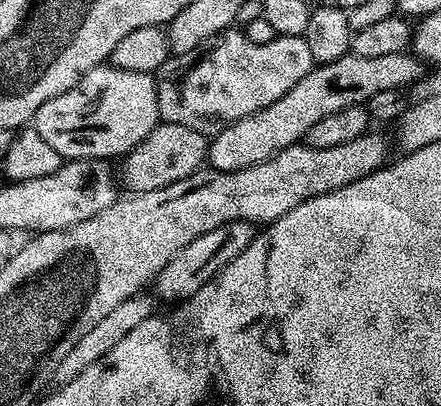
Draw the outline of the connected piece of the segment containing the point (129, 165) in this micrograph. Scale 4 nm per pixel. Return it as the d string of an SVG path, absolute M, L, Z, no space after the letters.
M161 121L155 129L151 129L151 133L147 133L147 137L143 137L143 141L139 141L139 145L135 145L135 149L124 156L122 163L125 164L119 167L119 179L129 193L163 189L163 185L183 181L183 177L191 177L202 170L208 157L209 139L206 132Z

